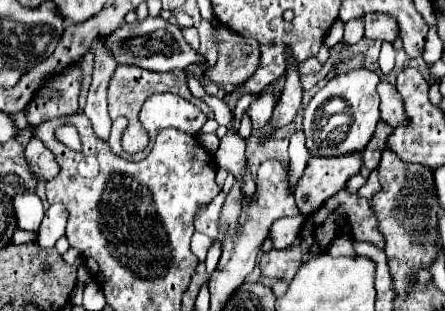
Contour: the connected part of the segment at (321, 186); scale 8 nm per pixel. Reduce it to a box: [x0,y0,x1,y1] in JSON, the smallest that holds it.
[296,153,362,213]

